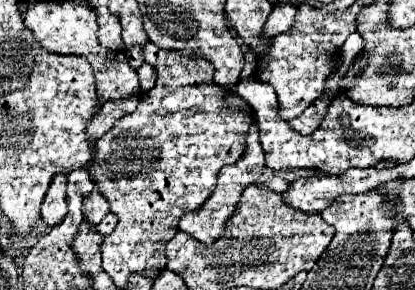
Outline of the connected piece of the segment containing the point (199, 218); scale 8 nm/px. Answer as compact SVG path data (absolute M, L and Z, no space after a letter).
M254 124L250 128L250 134L248 134L248 148L246 148L246 154L234 164L234 166L224 166L218 174L218 184L216 184L216 190L212 192L212 196L202 204L202 210L198 212L190 212L186 214L182 220L180 220L180 230L194 236L196 240L200 240L202 244L210 246L214 240L222 238L224 234L224 228L230 220L230 216L234 214L238 202L240 202L240 196L242 196L242 190L250 184L256 184L262 170L264 170L264 154L262 154L262 146L260 146L260 140L258 140L258 124Z

